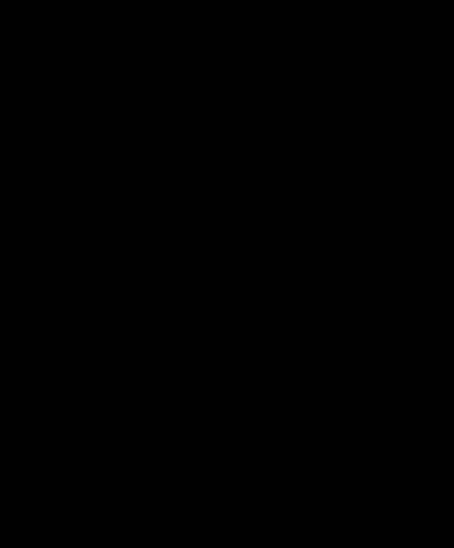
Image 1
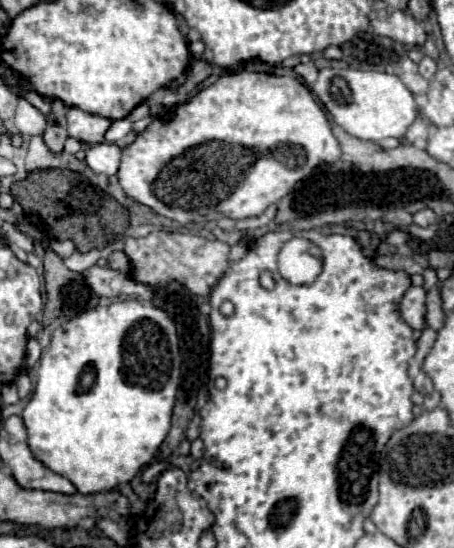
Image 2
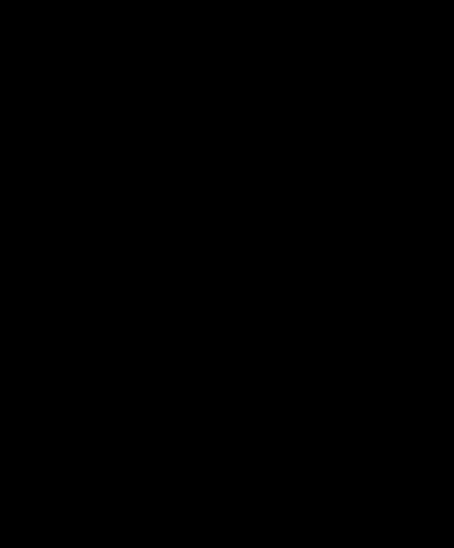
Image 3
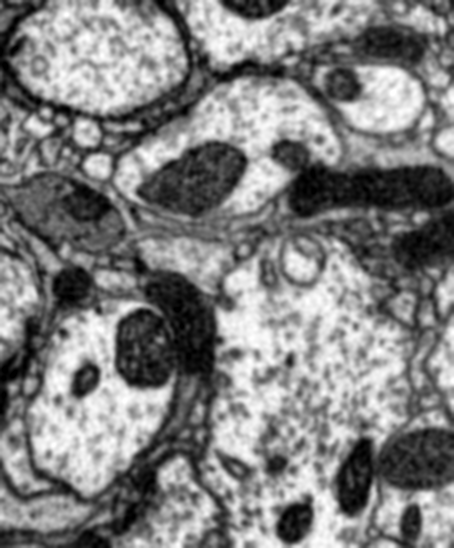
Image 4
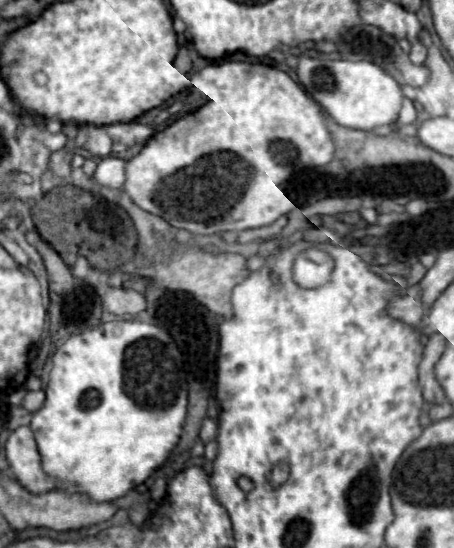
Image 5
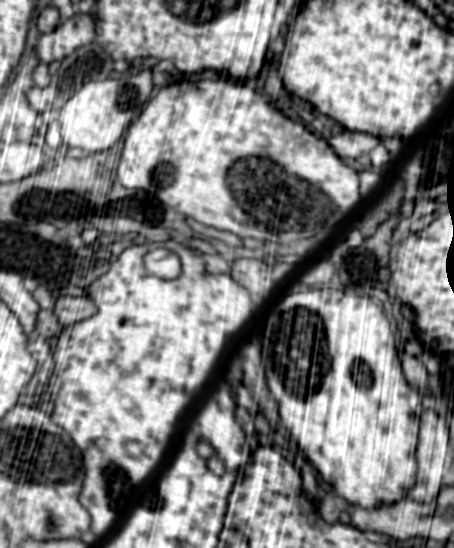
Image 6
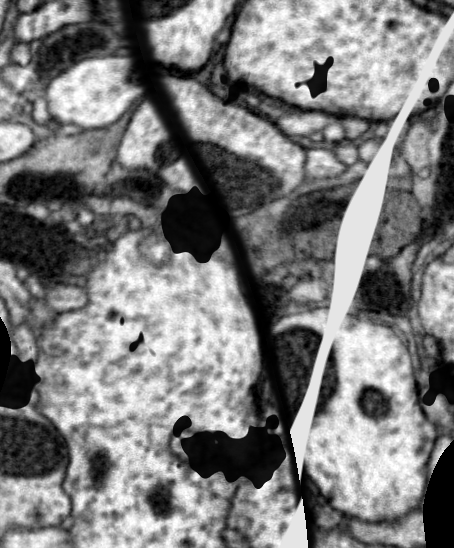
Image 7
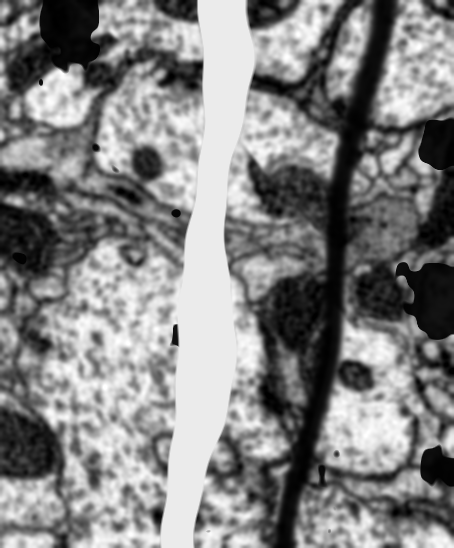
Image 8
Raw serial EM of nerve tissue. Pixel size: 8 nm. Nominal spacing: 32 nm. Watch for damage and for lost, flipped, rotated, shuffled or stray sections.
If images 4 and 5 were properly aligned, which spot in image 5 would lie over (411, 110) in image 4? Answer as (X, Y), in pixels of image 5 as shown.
(390, 105)

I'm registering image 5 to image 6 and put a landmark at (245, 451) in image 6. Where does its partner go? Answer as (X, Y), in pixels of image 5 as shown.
(214, 474)

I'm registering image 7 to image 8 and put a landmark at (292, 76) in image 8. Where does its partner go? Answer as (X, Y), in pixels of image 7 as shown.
(194, 61)

